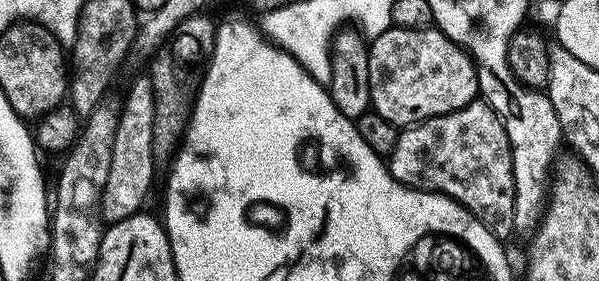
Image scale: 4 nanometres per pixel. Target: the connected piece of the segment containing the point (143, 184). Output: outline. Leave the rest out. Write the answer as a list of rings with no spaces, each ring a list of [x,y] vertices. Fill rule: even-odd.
[[[143,76],[131,86],[127,99],[122,99],[117,136],[113,140],[113,160],[109,168],[109,180],[103,189],[101,214],[108,223],[120,222],[131,214],[140,213],[143,201],[151,190],[157,163],[153,156],[153,84],[150,77]]]

